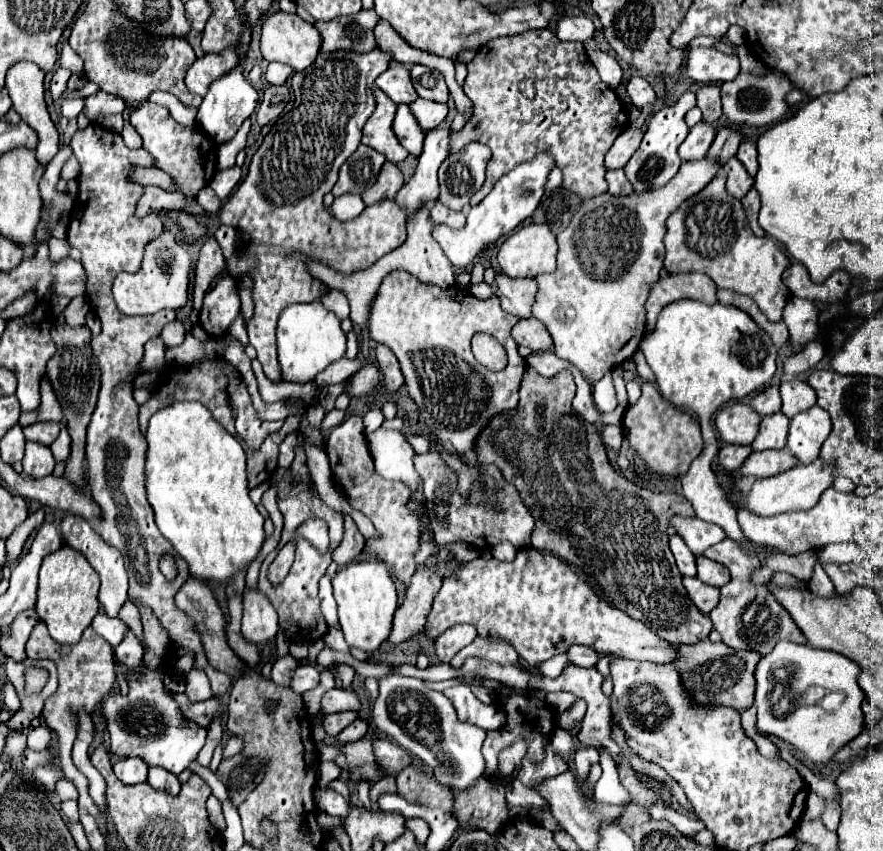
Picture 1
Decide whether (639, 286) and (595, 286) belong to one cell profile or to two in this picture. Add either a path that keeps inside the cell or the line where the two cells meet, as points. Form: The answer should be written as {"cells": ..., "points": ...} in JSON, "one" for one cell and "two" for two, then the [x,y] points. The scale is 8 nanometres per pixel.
{"cells":"one","points":[[617,293]]}

